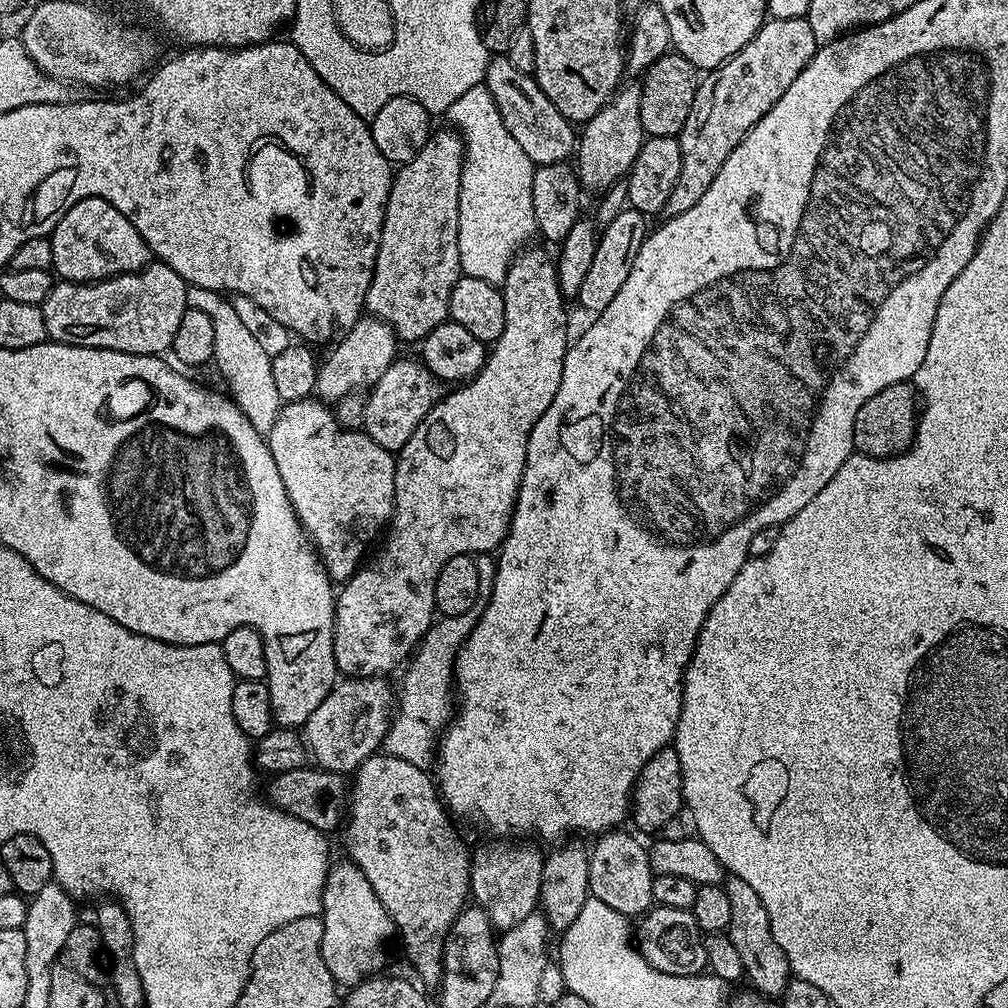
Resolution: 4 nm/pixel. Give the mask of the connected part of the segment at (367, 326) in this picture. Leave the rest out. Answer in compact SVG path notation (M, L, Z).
M371 314L361 315L358 323L331 345L332 353L325 360L323 357L316 374L315 395L325 402L337 402L343 396L376 384L397 359L396 344L398 337L385 320L378 320Z

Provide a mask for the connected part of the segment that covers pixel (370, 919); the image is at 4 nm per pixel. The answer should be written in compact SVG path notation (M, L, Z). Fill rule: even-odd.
M351 862L343 863L333 863L329 867L324 883L324 933L320 953L326 962L326 970L330 970L337 985L344 987L345 984L345 989L351 990L362 981L385 971L384 963L388 956L376 951L394 936L394 925L360 867Z

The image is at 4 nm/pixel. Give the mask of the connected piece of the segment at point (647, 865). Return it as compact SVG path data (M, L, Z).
M613 830L595 837L596 845L588 852L588 891L606 906L618 910L618 914L629 918L643 917L653 907L652 898L652 858L647 847L644 848L625 830Z

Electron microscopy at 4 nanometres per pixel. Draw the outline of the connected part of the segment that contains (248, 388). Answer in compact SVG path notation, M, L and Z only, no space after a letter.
M189 285L187 304L192 309L202 309L213 321L214 356L213 363L218 366L221 374L233 392L231 399L246 414L248 421L260 435L266 436L274 426L284 401L275 389L272 356L257 343L249 329L239 319L234 303L223 293L208 290L206 287Z

